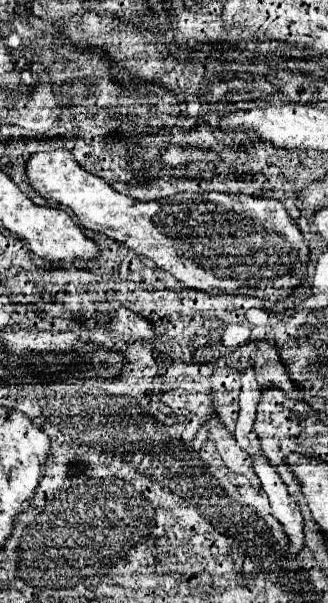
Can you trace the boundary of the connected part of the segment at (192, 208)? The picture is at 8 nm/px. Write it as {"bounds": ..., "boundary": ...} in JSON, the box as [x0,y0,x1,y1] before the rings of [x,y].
{"bounds":[26,150,308,302],"boundary":[[[68,150],[36,152],[26,160],[26,182],[46,200],[54,200],[70,208],[84,228],[102,232],[112,240],[126,244],[138,256],[152,258],[158,266],[168,270],[186,288],[202,290],[212,296],[242,294],[278,302],[290,294],[294,286],[306,276],[308,246],[288,216],[284,204],[270,198],[256,198],[248,194],[222,194],[222,192],[180,192],[168,200],[138,202],[130,196],[116,192],[102,178],[88,174],[78,166]]]}

